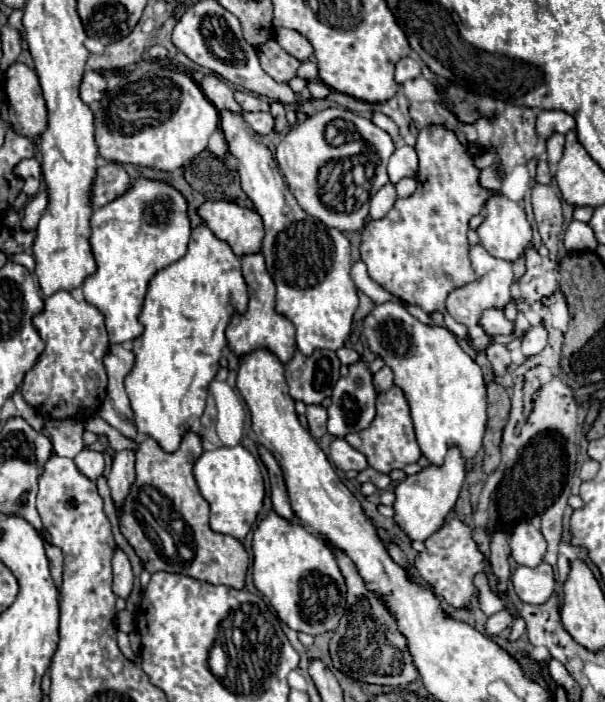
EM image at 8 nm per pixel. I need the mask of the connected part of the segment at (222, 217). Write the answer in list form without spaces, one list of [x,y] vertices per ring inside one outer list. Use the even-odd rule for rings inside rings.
[[[206,201],[198,213],[210,231],[232,247],[236,257],[262,251],[264,227],[254,209],[244,209],[230,201]]]

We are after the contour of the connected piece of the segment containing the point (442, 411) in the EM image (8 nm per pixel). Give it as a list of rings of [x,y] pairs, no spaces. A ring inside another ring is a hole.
[[[400,303],[376,305],[364,319],[370,351],[394,373],[394,385],[404,391],[422,455],[440,465],[448,447],[458,445],[470,461],[482,447],[486,427],[486,383],[476,361],[460,347],[446,327],[430,327],[412,317]]]

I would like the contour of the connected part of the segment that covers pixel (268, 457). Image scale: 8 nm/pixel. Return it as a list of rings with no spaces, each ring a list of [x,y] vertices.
[[[258,445],[258,453],[260,453],[260,459],[264,461],[264,465],[266,465],[266,469],[268,469],[274,511],[276,511],[282,519],[286,519],[288,523],[292,523],[292,525],[300,523],[298,515],[294,513],[294,509],[292,509],[292,505],[290,505],[288,491],[286,491],[286,485],[284,485],[284,477],[282,477],[282,469],[280,469],[278,461],[276,461],[274,455],[272,455],[268,449],[264,449],[262,445]]]

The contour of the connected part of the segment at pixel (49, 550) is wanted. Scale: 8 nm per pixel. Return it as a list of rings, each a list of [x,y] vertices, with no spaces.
[[[44,539],[44,547],[46,547],[46,555],[50,559],[52,579],[60,587],[60,581],[62,581],[62,551],[56,545],[52,545],[50,541],[46,541],[46,539]]]

